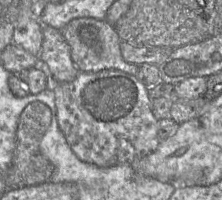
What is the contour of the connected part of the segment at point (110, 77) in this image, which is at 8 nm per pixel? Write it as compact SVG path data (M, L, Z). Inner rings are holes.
M104 69L104 70L101 70L101 71L98 71L98 72L79 72L78 75L76 76L76 78L73 79L72 81L60 83L57 86L55 86L55 81L54 81L53 94L54 94L55 105L56 105L56 110L57 110L57 120L58 120L59 128L62 131L62 133L64 134L64 136L65 136L65 138L67 140L67 143L69 144L71 149L80 158L80 160L82 160L82 161L84 161L86 163L94 164L94 165L96 165L98 167L104 167L104 168L112 167L112 166L116 166L116 165L122 165L122 164L131 164L132 165L132 164L135 164L140 159L142 159L143 157L150 154L151 152L153 152L154 150L156 150L157 147L159 146L160 142L161 142L161 139L158 136L159 120L153 114L153 111L152 111L152 99L150 98L150 96L148 94L147 86L144 85L135 75L132 75L130 73L126 73L126 72L118 70L118 69Z

